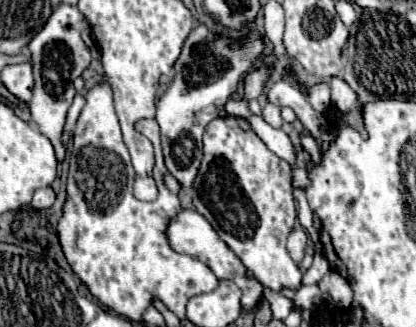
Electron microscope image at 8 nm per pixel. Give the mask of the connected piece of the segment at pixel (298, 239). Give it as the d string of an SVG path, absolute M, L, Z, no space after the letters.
M295 224L295 228L287 236L287 250L289 250L291 258L295 260L295 264L301 262L301 258L305 254L305 246L307 246L307 234L299 224Z

